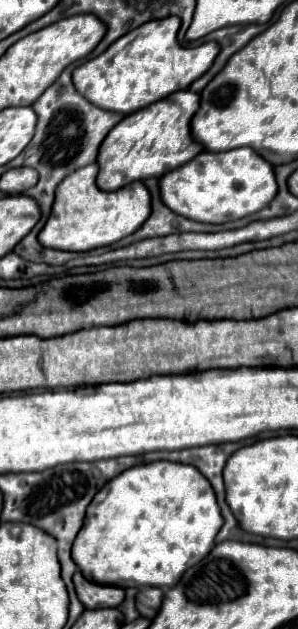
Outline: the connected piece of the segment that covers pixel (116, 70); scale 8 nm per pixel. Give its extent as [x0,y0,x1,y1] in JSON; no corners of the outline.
[73,16,219,114]

